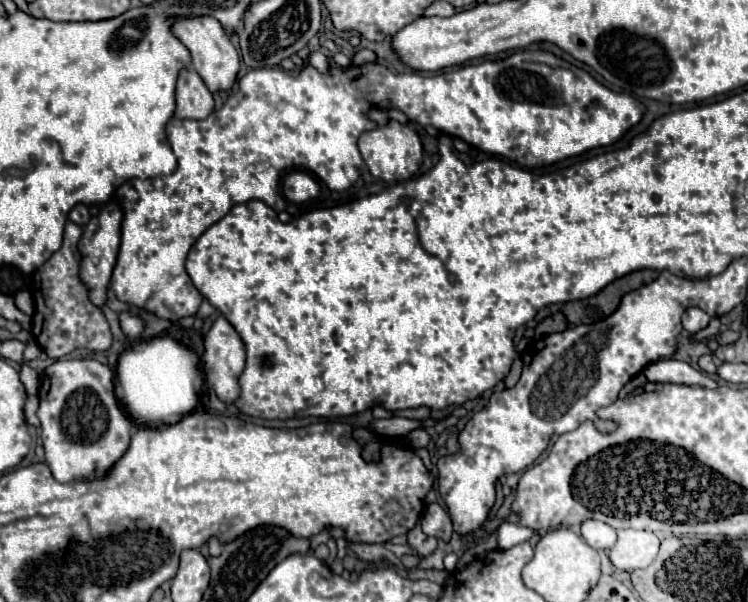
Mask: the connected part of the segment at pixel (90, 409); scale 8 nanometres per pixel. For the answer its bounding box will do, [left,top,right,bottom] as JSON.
[38,359,130,483]

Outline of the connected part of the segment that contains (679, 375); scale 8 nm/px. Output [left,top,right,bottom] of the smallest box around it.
[644,359,720,389]

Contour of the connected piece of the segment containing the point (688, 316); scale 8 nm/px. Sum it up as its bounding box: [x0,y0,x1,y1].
[682,307,710,331]

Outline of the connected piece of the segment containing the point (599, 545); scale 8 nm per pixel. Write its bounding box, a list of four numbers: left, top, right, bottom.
[582,519,616,551]

